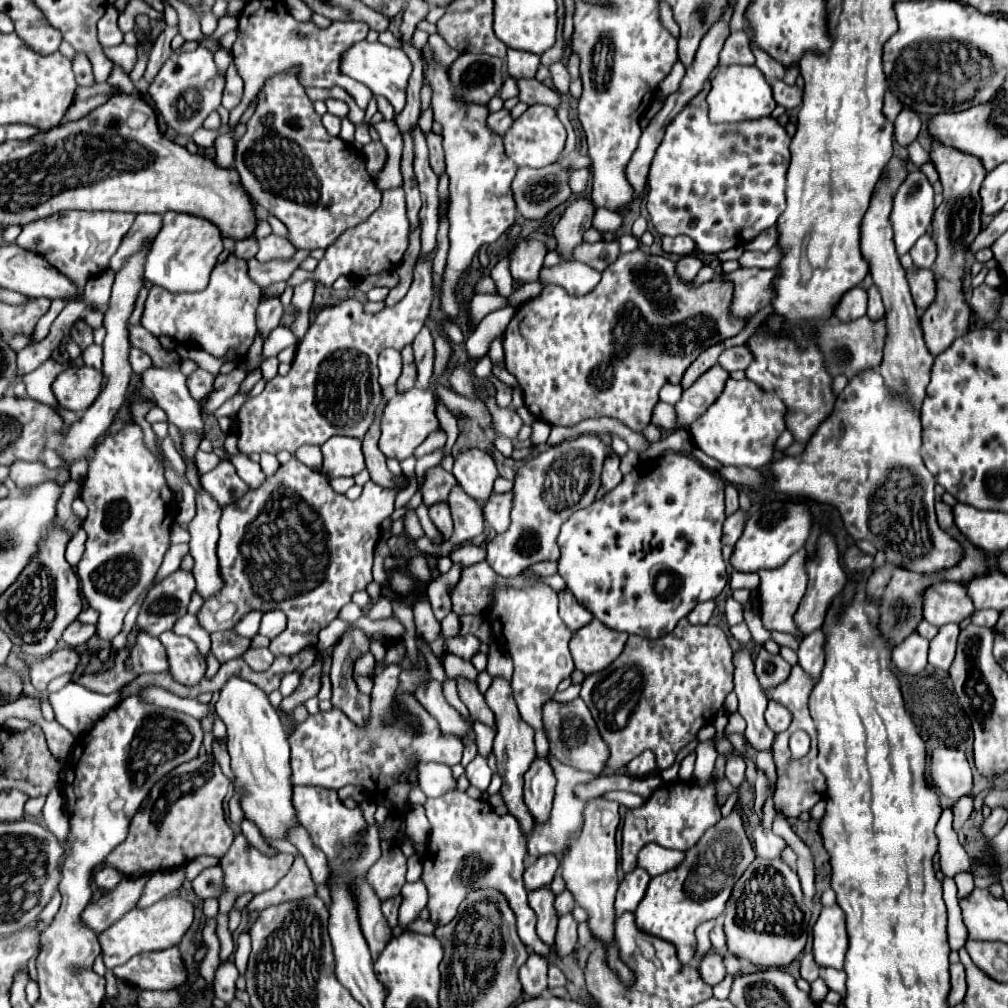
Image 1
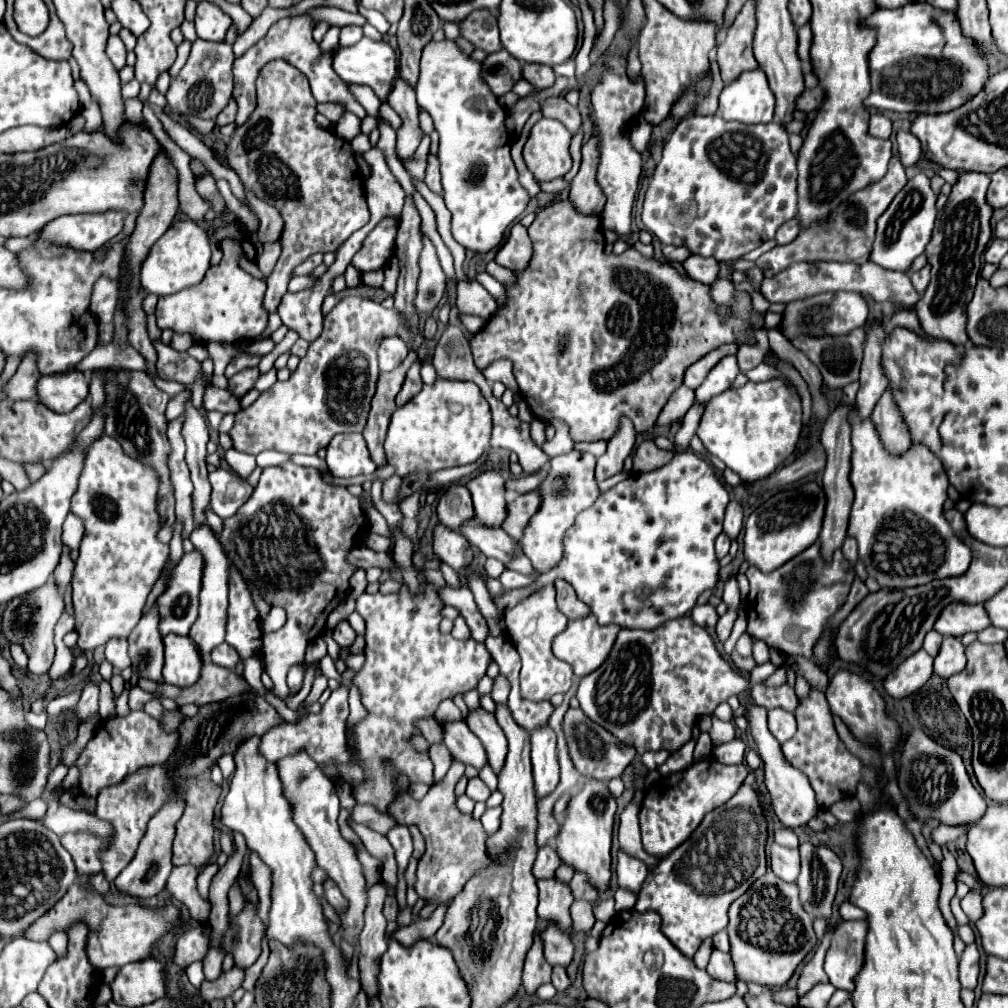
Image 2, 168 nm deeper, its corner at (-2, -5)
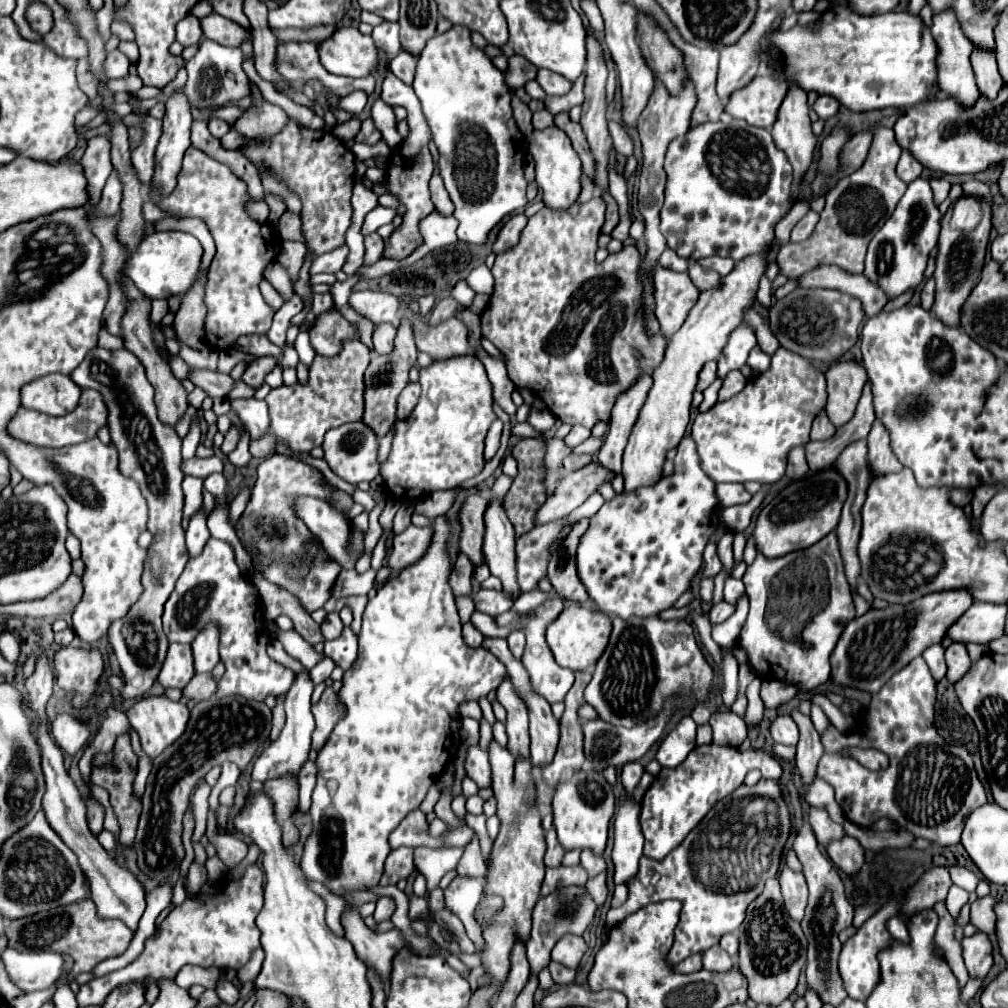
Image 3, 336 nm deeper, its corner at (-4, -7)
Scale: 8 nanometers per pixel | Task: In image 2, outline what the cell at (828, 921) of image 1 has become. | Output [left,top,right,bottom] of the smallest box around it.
[824,920,868,992]

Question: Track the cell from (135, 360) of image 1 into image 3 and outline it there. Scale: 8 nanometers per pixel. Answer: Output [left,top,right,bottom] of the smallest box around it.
[98,330,124,350]

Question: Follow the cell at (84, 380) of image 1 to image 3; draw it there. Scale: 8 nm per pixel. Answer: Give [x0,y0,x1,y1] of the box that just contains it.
[22,374,82,416]

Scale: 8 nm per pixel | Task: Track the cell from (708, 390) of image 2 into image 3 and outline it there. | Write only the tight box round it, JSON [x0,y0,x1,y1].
[718,326,756,378]

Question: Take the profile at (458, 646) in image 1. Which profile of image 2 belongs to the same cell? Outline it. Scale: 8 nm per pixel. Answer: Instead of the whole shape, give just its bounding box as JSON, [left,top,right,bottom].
[348,570,492,814]

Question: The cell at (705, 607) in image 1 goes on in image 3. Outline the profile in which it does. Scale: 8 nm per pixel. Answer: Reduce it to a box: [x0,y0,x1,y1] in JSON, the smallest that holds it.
[708,602,736,624]

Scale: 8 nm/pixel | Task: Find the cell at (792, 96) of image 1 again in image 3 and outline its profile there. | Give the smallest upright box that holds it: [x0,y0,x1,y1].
[812,96,840,120]

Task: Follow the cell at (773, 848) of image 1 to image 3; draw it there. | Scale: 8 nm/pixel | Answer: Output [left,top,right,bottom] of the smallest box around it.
[778,866,808,920]

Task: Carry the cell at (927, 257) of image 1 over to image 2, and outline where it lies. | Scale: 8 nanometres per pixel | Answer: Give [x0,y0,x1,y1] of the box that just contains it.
[908,266,930,296]

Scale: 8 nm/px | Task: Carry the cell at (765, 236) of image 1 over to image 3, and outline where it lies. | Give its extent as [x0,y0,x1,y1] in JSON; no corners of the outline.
[790,212,818,242]

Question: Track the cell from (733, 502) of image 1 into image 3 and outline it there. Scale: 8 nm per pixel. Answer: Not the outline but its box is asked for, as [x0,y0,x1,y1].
[718,530,734,572]

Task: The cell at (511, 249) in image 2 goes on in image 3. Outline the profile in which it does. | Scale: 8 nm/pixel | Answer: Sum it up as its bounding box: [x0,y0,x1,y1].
[494,214,528,256]

